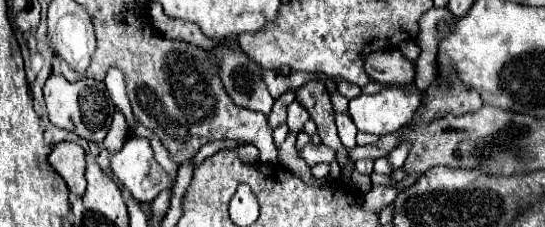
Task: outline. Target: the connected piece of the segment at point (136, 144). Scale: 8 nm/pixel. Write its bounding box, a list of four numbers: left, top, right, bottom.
[110,135,174,203]

